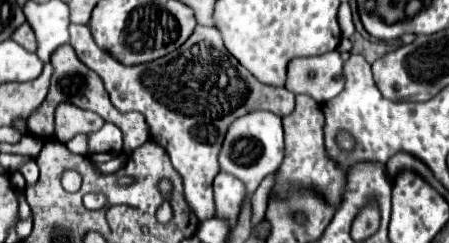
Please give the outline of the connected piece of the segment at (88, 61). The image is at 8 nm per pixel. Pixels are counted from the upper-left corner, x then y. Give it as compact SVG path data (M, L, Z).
M69 25L69 37L79 61L101 77L111 103L119 111L139 111L145 115L151 139L169 153L173 167L183 177L185 199L201 219L213 217L215 211L211 185L213 177L219 173L217 155L229 123L261 107L279 117L285 117L295 109L293 93L285 87L261 85L233 55L229 55L215 27L195 27L181 49L175 49L157 61L133 67L125 67L109 53L101 51L93 43L87 25Z

